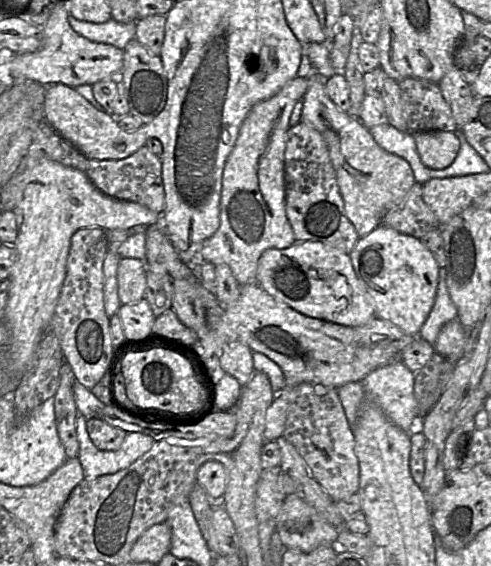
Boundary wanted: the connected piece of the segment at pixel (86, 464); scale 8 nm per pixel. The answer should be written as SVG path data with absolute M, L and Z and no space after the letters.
M78 414L76 436L79 444L78 459L84 479L93 480L102 475L115 474L129 467L147 453L155 440L142 433L127 433L121 447L115 451L99 450L92 443L86 427L87 418Z

